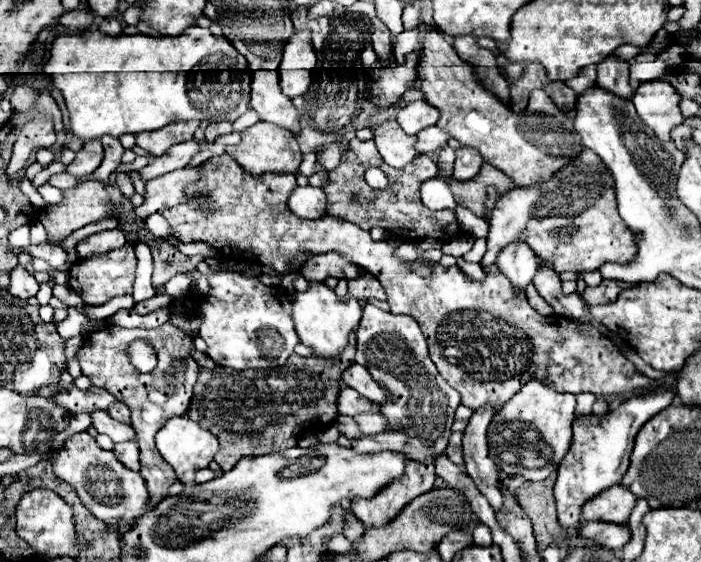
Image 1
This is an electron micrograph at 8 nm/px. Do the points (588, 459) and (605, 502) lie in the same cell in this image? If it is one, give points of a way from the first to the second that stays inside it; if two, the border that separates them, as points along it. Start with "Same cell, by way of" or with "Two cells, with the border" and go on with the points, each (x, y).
Two cells, with the border (583, 521), (582, 507), (590, 499), (596, 498), (596, 495), (599, 495), (602, 491), (609, 490), (610, 487), (621, 484)

